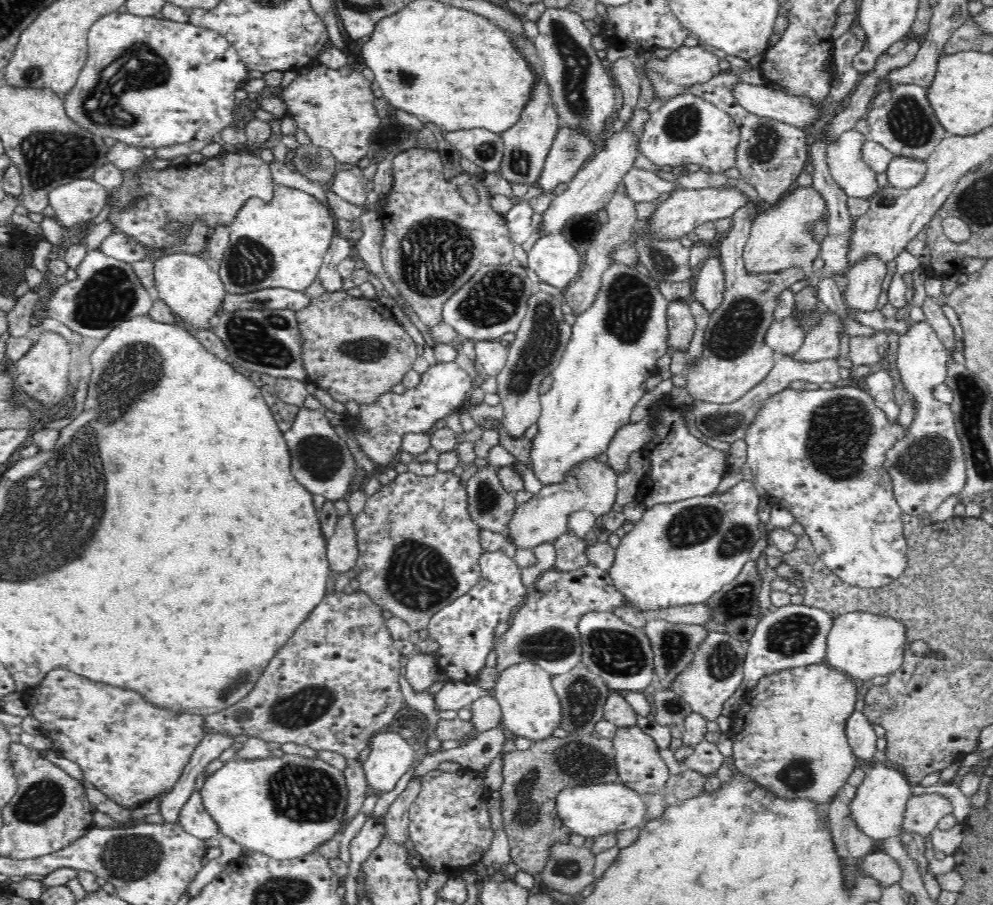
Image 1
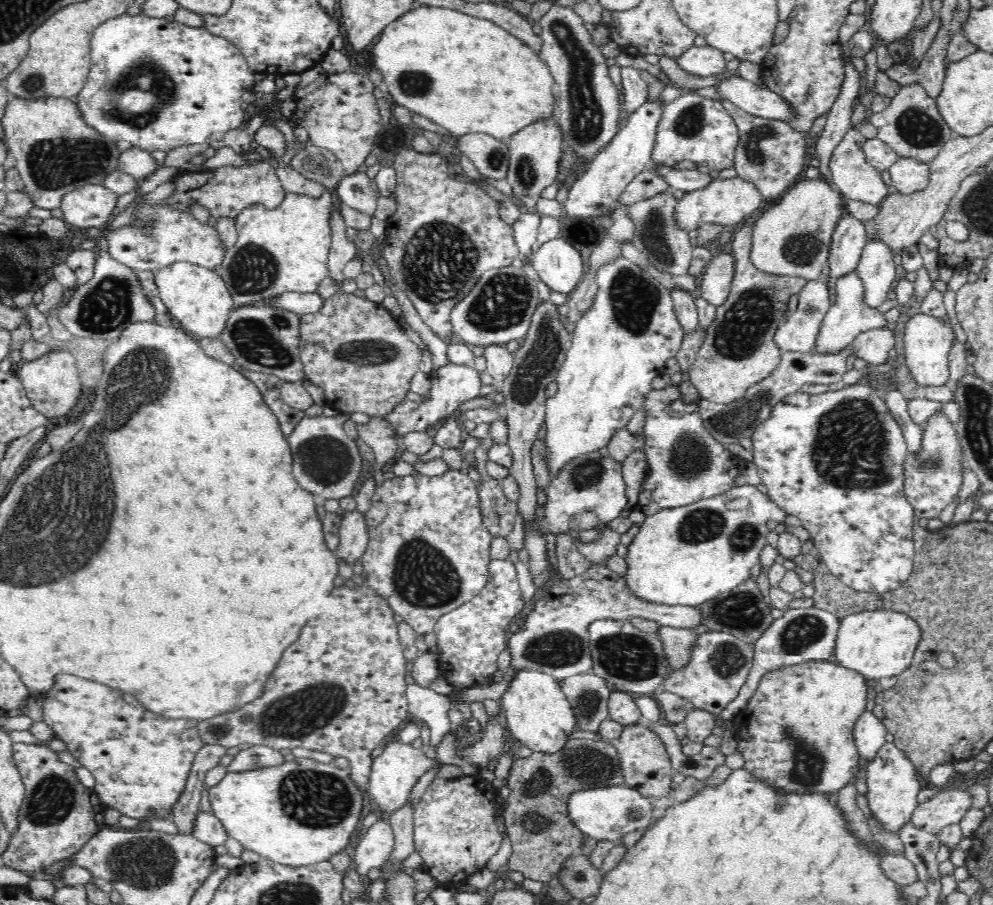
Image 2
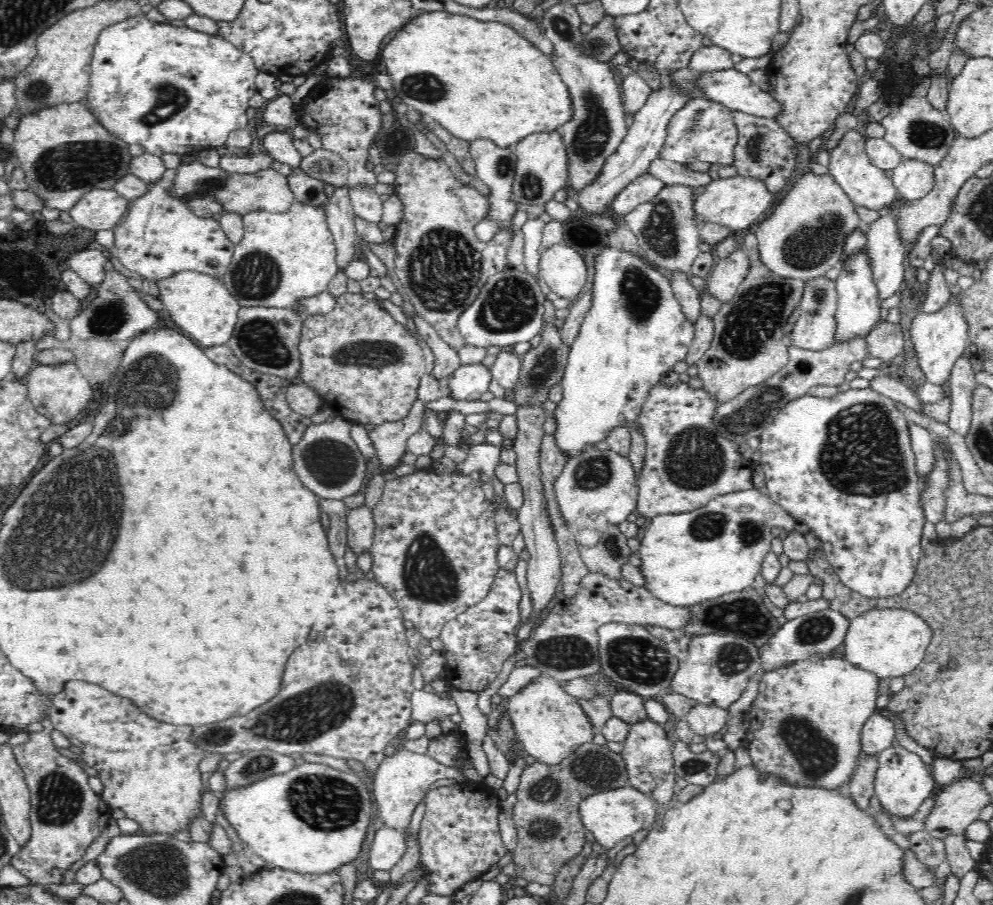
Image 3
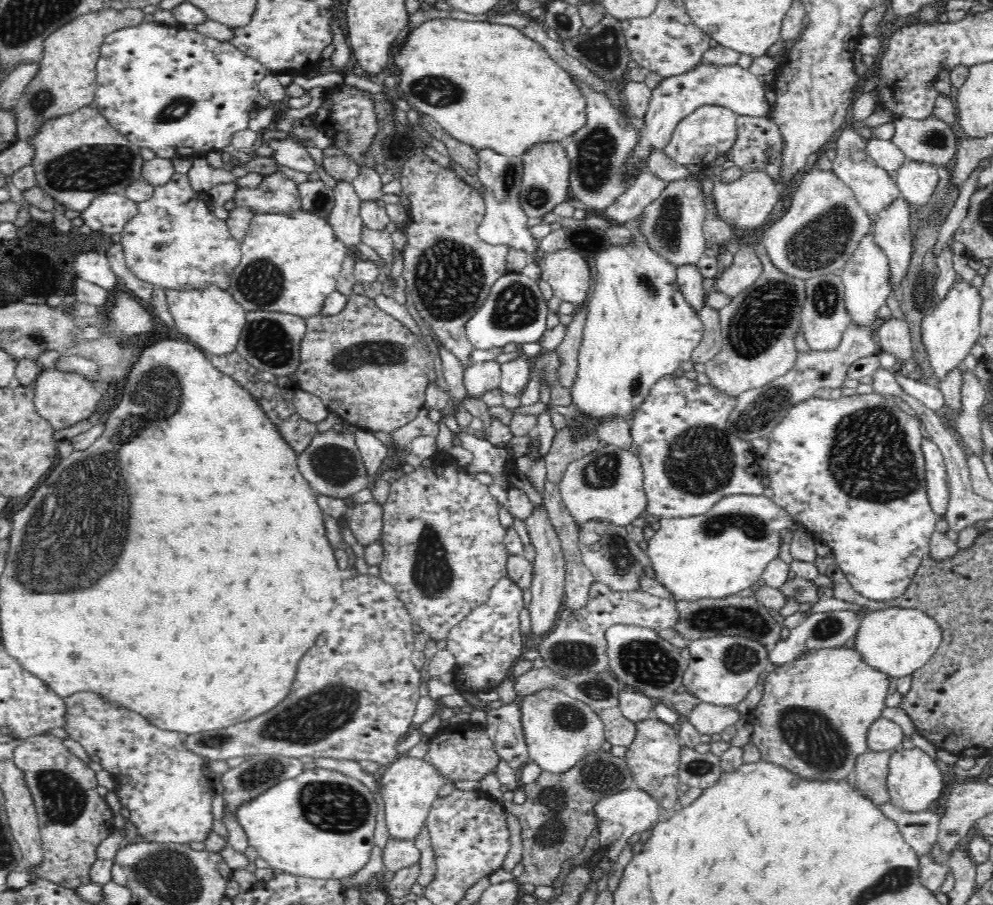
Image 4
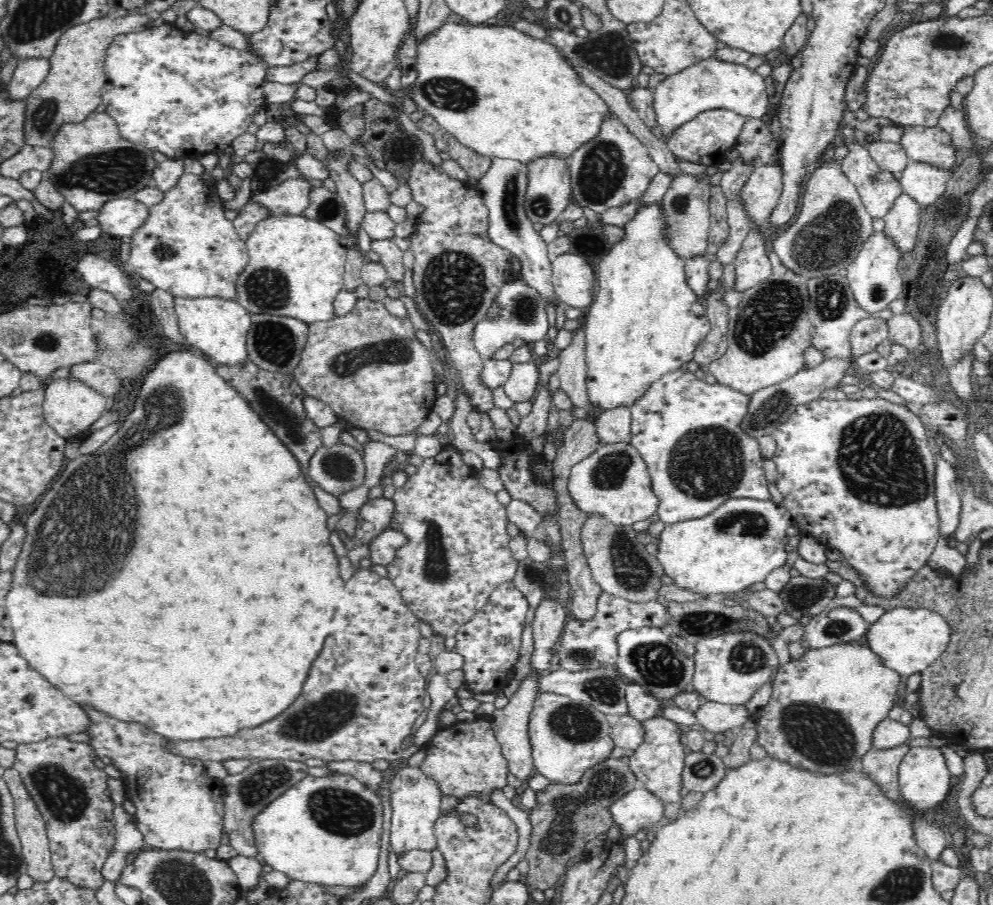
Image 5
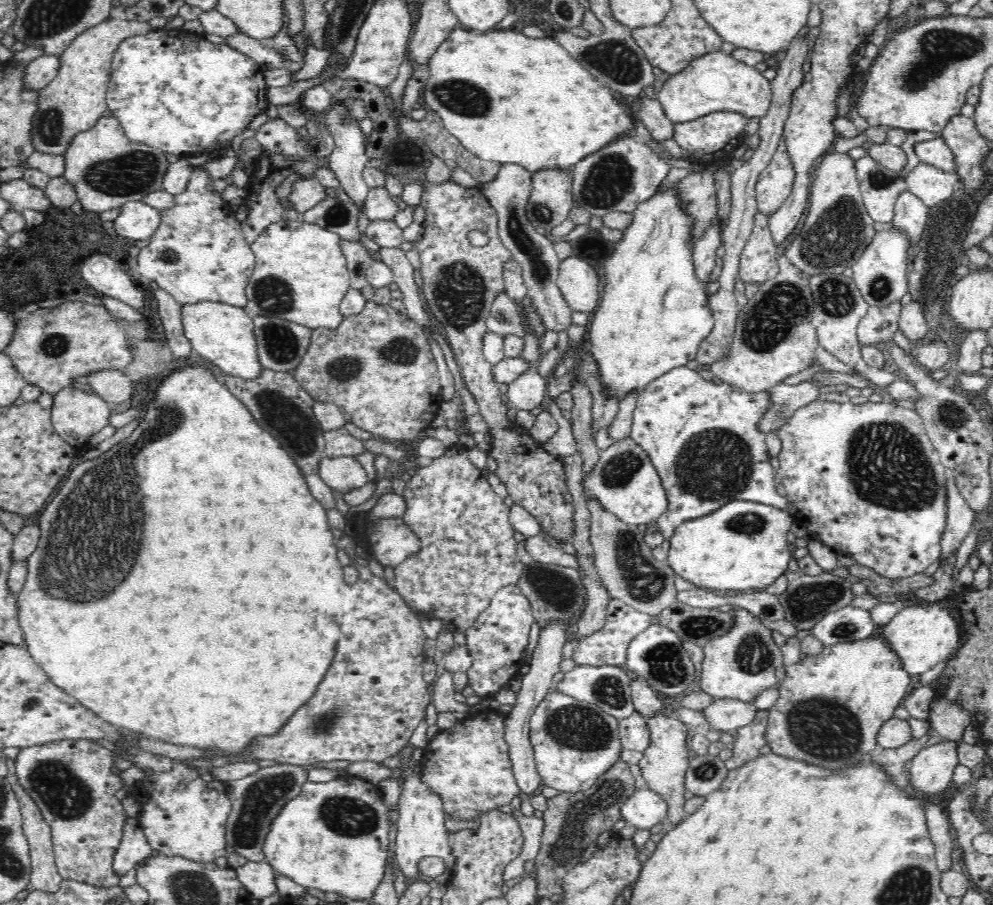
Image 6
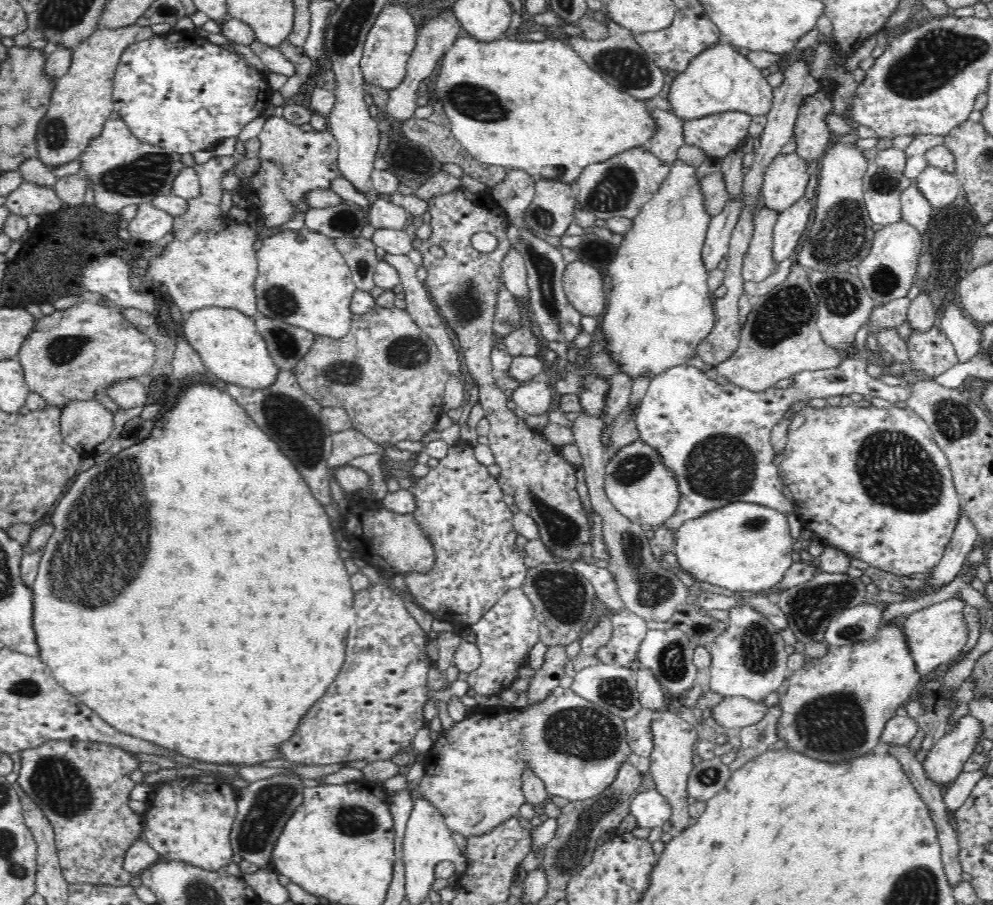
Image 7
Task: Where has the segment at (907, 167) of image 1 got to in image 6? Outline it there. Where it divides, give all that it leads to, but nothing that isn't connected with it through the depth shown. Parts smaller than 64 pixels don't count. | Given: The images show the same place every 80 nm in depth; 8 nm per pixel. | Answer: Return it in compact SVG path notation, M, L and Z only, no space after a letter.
M926 163L915 164L904 176L908 192L913 193L928 208L940 205L950 198L959 188L959 182L956 171L946 172Z

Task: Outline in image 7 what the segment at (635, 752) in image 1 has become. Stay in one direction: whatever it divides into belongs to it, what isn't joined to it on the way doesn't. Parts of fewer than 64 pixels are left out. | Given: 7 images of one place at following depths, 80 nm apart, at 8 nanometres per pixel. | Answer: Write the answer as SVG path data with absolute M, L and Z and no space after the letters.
M662 709L658 712L652 722L650 722L650 725L653 747L649 752L648 774L650 774L652 782L654 782L656 792L664 796L664 799L668 801L668 805L670 805L671 817L669 821L672 822L678 831L681 831L690 823L687 780L689 772L693 769L692 750L694 749L694 744L699 741L698 731L692 724L667 709Z

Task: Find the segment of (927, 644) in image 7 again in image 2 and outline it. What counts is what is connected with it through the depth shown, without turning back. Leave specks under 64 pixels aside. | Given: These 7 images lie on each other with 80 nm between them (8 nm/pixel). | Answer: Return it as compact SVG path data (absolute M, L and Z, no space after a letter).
M860 611L839 619L831 660L838 667L856 672L866 681L898 676L910 665L919 636L917 624L905 614Z

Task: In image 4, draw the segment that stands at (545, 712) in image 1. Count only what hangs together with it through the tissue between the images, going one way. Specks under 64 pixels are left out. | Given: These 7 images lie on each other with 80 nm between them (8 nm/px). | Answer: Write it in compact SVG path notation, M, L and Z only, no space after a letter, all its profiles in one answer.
M538 689L534 693L528 693L520 697L518 703L520 703L519 715L522 731L524 731L527 753L529 758L536 762L541 769L554 773L565 771L578 761L581 761L587 752L598 750L604 744L604 724L598 713L584 702L567 696L559 689Z

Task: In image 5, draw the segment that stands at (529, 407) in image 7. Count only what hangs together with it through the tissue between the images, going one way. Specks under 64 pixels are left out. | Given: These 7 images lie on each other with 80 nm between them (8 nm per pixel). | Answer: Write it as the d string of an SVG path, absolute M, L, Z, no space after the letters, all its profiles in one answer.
M512 362L503 388L507 396L514 402L532 401L538 390L538 382L538 362Z

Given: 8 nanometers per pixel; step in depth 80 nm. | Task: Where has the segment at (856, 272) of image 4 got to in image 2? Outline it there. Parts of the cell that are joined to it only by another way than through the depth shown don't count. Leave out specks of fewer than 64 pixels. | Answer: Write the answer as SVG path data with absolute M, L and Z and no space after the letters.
M850 272L836 280L836 304L832 305L826 312L818 332L814 335L813 354L838 354L845 350L852 342L854 336L860 332L871 329L882 329L887 326L884 308L874 309L866 306L861 301L863 288L860 279L855 272Z

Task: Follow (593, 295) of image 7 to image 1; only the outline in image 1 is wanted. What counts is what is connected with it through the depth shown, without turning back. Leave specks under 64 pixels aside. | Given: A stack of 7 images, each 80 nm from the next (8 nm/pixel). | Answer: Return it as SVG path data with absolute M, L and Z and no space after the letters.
M558 232L538 238L526 254L528 266L539 280L563 292L565 286L576 279L581 267L580 252Z

